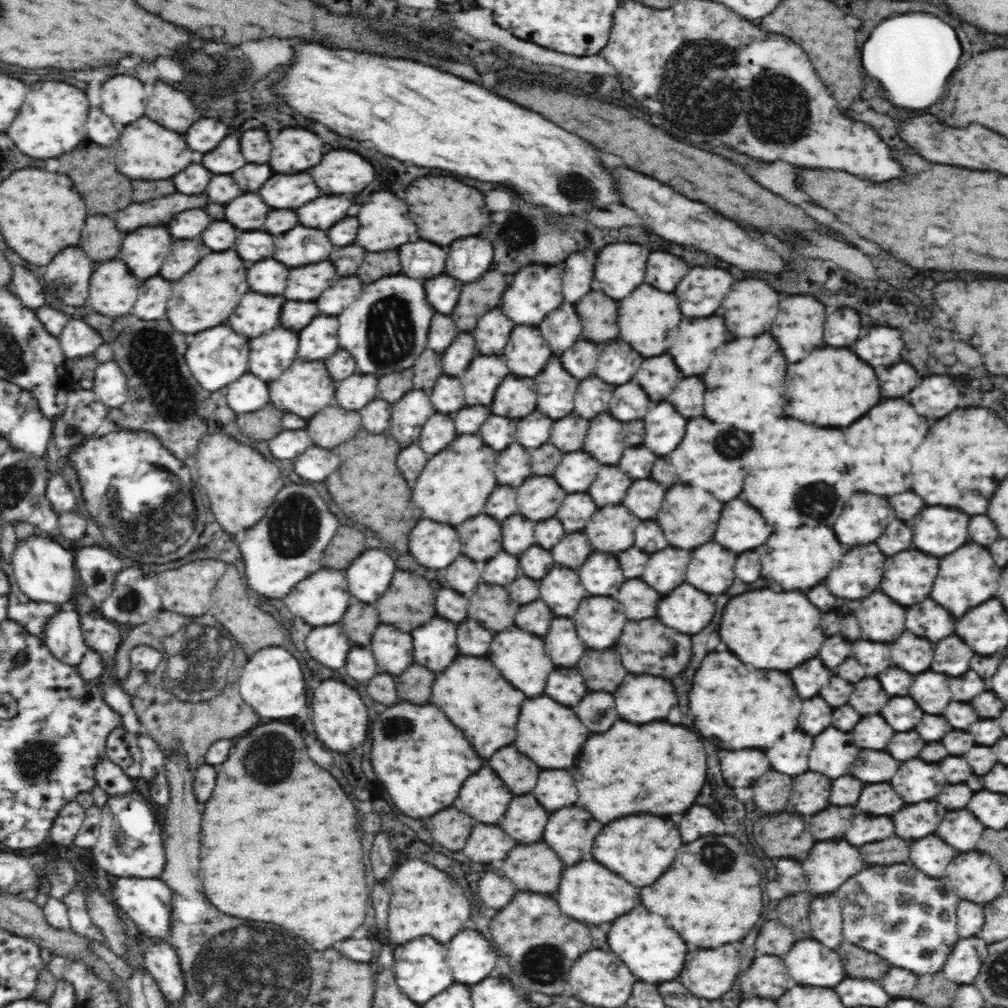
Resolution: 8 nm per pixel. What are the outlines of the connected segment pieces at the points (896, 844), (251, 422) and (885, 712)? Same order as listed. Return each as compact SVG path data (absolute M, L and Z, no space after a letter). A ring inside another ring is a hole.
M894 834L882 842L872 842L868 846L862 846L860 854L868 864L890 866L890 864L908 862L908 848L910 848L910 844Z
M266 404L262 410L258 412L249 412L248 414L238 414L236 422L240 426L240 430L254 440L270 440L276 434L282 432L280 426L280 418L282 418L282 410L276 410L272 404Z
M892 698L882 708L882 716L886 718L886 722L896 732L908 732L908 730L912 730L920 722L922 714L924 712L916 706L916 702L912 698Z

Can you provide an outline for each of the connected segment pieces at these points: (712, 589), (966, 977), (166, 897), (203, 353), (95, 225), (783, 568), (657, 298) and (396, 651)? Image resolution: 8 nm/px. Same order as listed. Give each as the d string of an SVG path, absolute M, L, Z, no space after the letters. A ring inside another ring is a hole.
M708 542L692 552L686 582L708 594L722 594L734 582L736 554L716 542Z
M979 936L958 939L944 962L944 976L958 984L972 984L988 954L988 943Z
M115 877L108 894L115 906L119 906L144 935L152 937L154 941L168 941L172 893L161 877Z
M214 326L212 330L204 330L190 338L188 350L186 350L186 362L192 370L192 376L210 392L216 392L236 378L240 378L244 372L248 372L248 340L240 334L236 334L228 326Z
M90 216L82 230L80 246L96 262L112 260L122 246L122 236L124 234L116 230L114 220L106 216Z
M802 526L796 530L788 530L784 534L772 534L764 546L758 546L756 552L762 558L762 576L770 576L784 590L812 588L822 582L832 568L838 566L844 556L844 548L834 536L834 530L828 526Z
M648 284L638 286L628 298L624 298L618 306L618 326L620 326L620 338L628 342L634 350L638 350L642 356L660 356L668 350L668 338L676 332L678 324L682 320L678 302L674 294L664 294L662 290L656 290Z
M380 624L376 628L370 650L374 652L374 658L378 662L378 672L402 674L410 664L414 664L410 634L388 624Z

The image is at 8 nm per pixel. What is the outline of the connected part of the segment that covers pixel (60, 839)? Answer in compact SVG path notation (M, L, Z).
M75 800L64 805L49 833L52 842L68 848L74 844L74 837L86 814L87 810Z

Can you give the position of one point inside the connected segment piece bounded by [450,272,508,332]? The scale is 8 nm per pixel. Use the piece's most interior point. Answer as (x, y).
(484, 295)

